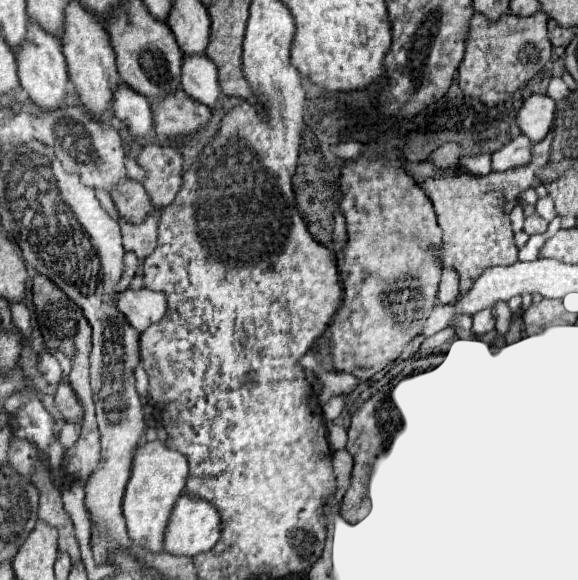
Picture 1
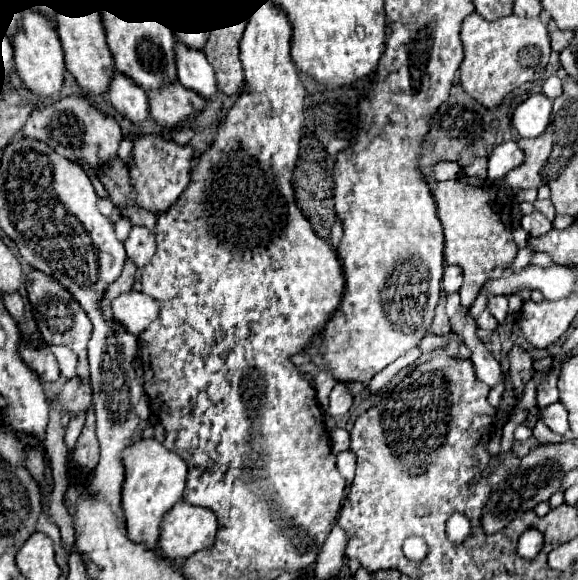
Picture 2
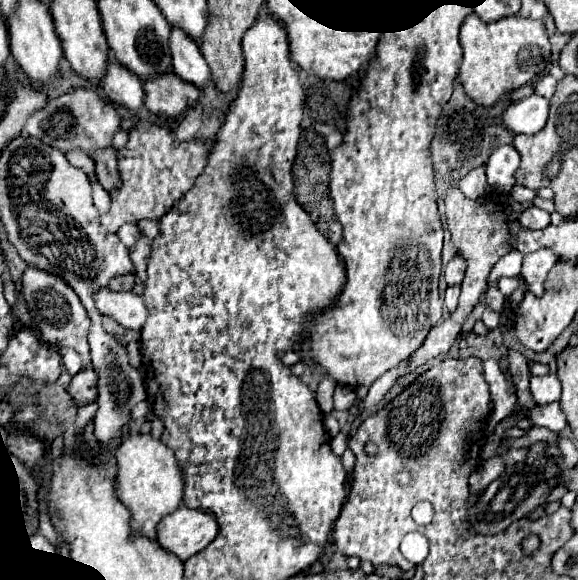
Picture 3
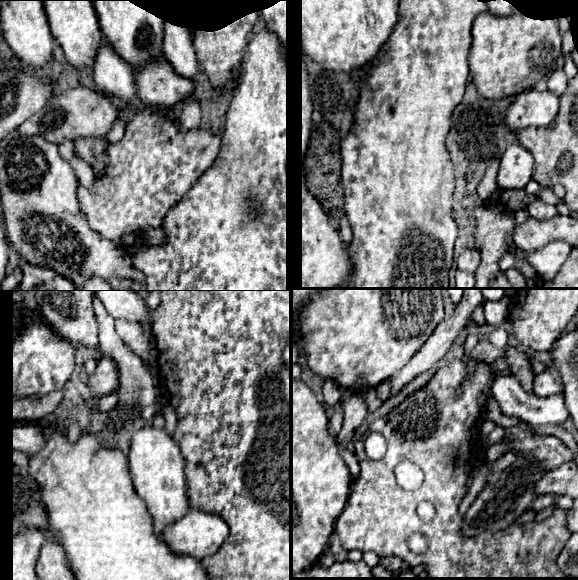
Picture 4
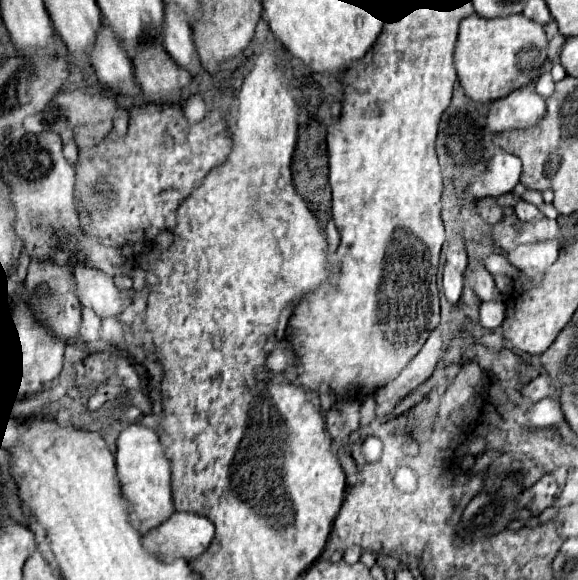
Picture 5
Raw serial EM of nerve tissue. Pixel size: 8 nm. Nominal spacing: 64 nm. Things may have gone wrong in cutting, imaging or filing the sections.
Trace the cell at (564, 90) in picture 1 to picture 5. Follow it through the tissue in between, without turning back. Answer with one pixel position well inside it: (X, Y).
(545, 87)

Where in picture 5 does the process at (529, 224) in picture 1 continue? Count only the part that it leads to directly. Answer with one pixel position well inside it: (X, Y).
(526, 211)

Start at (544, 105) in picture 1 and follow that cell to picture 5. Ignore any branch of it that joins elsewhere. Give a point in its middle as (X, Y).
(524, 108)

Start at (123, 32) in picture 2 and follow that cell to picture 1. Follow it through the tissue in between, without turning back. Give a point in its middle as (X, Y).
(149, 62)

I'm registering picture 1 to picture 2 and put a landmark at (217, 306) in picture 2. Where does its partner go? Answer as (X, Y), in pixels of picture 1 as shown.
(217, 306)

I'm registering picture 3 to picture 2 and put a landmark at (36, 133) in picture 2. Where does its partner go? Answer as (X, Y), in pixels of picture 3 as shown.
(36, 133)

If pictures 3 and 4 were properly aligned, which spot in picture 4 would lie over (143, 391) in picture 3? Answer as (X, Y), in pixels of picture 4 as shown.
(155, 391)

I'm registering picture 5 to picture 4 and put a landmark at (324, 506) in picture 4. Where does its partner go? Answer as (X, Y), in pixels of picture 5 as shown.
(320, 509)

